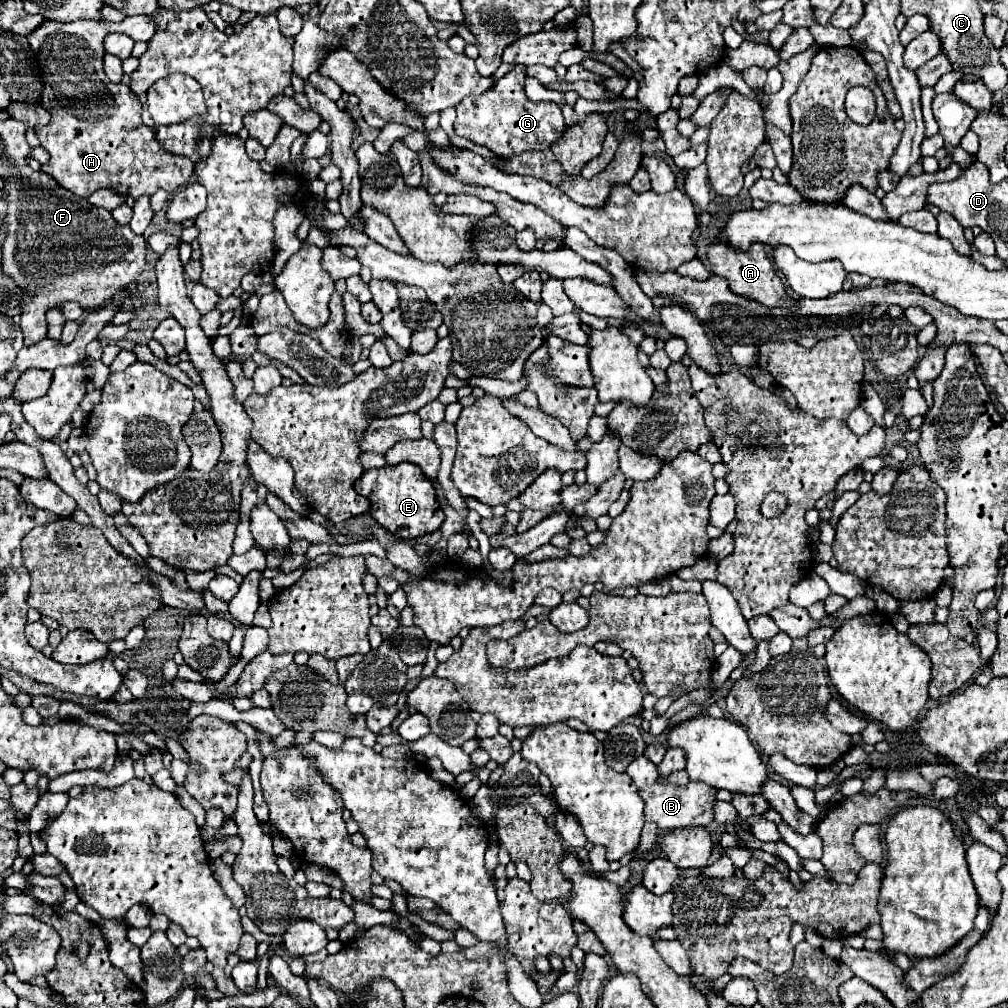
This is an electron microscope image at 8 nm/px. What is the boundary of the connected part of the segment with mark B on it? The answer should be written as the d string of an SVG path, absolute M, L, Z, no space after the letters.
M689 782L685 786L679 784L653 784L639 792L645 800L645 822L655 822L661 832L669 832L675 828L689 828L689 826L707 826L713 820L713 802L715 802L715 788L703 782Z

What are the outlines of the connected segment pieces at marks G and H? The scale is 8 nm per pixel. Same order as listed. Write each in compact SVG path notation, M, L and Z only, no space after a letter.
M517 64L493 88L457 104L455 132L473 144L487 146L495 156L509 158L527 150L547 150L565 132L561 108L555 102L531 102L525 94L525 66Z
M127 16L125 20L113 22L97 22L97 20L77 20L77 22L55 22L45 20L37 26L29 36L27 42L37 54L37 64L41 66L41 80L43 92L39 104L49 110L49 124L37 126L35 134L41 146L51 154L49 162L41 168L43 172L51 174L59 186L71 190L77 196L91 196L97 188L115 190L121 196L153 196L157 190L175 192L189 182L193 176L193 162L185 156L169 154L157 142L153 130L141 122L141 104L139 98L129 90L125 84L109 82L107 74L103 72L103 54L105 54L105 36L111 32L123 32L133 40L149 40L153 36L155 24L147 16Z

